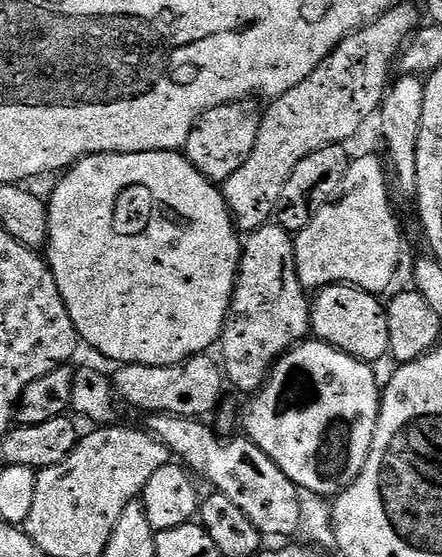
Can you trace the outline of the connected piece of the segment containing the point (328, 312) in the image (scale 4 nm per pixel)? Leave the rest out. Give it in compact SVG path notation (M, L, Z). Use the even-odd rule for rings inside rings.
M333 284L323 287L320 294L310 306L310 330L321 342L327 342L335 350L340 350L344 354L349 354L351 358L357 358L359 362L376 364L379 358L388 358L391 348L390 324L388 323L388 311L385 303L380 303L381 299L377 295L361 290L358 286L347 284Z

